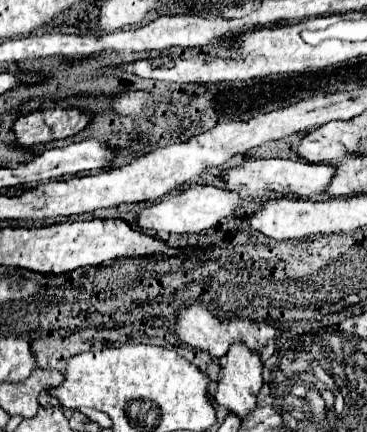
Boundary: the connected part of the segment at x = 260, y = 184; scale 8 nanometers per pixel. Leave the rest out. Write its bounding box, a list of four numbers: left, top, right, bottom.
[225,158,335,198]

